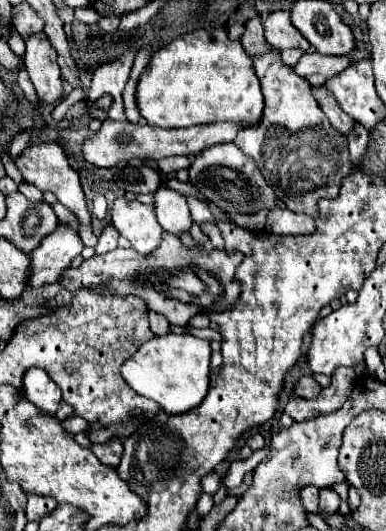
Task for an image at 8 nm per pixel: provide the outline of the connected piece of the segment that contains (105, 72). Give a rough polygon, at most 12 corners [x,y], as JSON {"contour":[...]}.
{"contour":[[135,48],[93,74],[91,100],[113,96],[111,120],[127,122],[121,92],[129,80]]}

